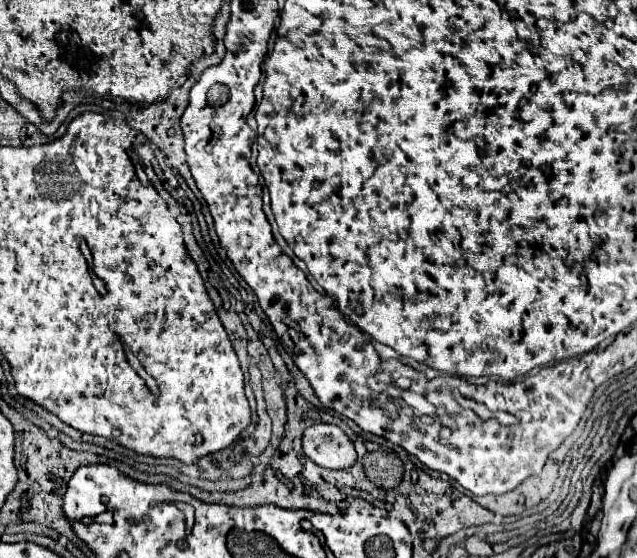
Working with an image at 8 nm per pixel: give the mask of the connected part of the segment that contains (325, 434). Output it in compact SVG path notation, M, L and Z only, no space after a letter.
M315 424L303 434L303 452L315 464L329 470L345 470L357 462L353 442L335 424Z

